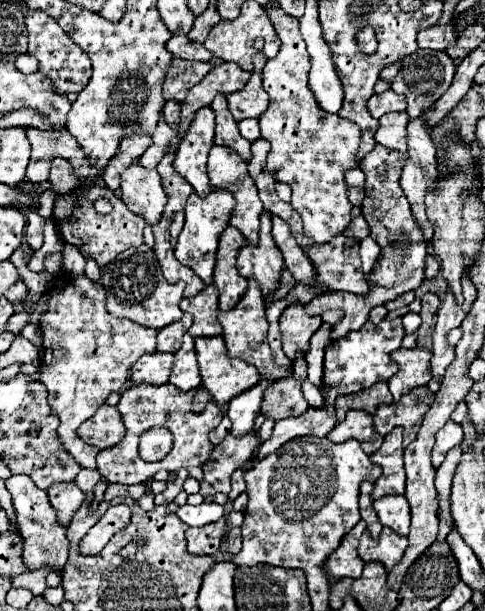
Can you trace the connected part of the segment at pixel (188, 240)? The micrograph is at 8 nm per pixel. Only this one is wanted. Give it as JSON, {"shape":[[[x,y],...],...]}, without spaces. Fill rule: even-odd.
{"shape":[[[212,191],[208,197],[198,197],[196,193],[190,195],[188,203],[186,203],[186,223],[184,229],[178,237],[176,243],[176,259],[190,267],[200,279],[204,279],[206,285],[212,283],[212,271],[214,271],[214,261],[216,261],[216,249],[218,249],[218,241],[222,231],[226,229],[226,225],[230,223],[232,211],[234,211],[234,197],[228,191]]]}

